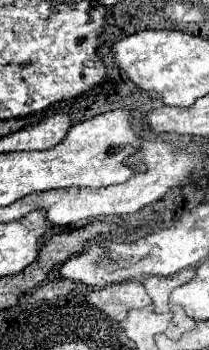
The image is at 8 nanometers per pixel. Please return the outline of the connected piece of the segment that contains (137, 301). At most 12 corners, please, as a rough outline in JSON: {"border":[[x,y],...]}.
{"border":[[140,281],[90,291],[86,301],[124,321],[152,301]]}

